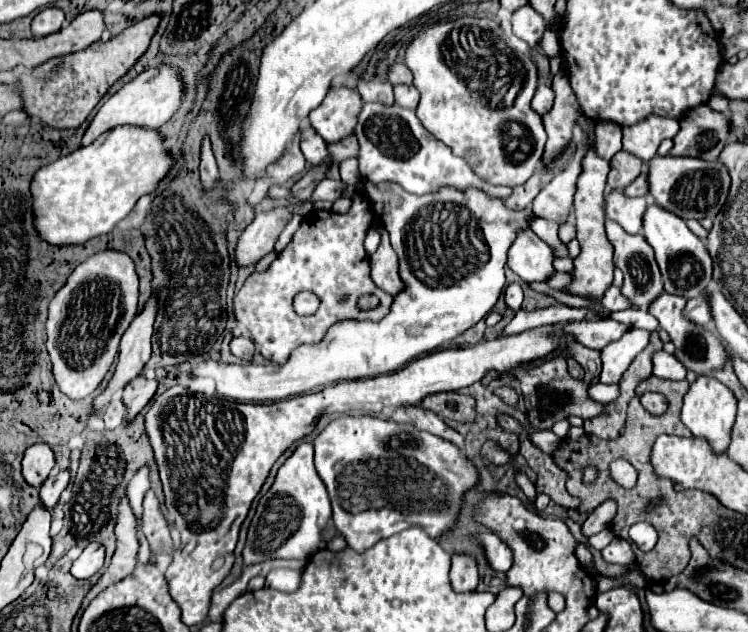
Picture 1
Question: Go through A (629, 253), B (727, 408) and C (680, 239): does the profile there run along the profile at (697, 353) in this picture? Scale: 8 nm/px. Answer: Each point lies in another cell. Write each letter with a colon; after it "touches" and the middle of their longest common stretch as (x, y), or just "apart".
A: touches (655, 298)
B: touches (706, 374)
C: touches (675, 294)

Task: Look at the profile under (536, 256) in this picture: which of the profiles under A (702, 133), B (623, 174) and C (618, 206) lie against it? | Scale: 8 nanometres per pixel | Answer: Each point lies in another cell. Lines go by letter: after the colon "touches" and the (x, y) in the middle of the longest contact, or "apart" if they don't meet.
A: apart
B: apart
C: apart

